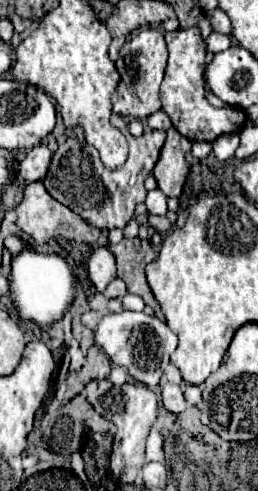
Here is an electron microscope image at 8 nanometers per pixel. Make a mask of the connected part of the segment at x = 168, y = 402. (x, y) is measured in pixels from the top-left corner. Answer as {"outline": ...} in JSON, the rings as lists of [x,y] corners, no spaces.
{"outline":[[[165,385],[161,397],[163,397],[163,407],[169,413],[179,415],[181,411],[185,411],[185,399],[183,399],[183,393],[181,393],[179,385]]]}

